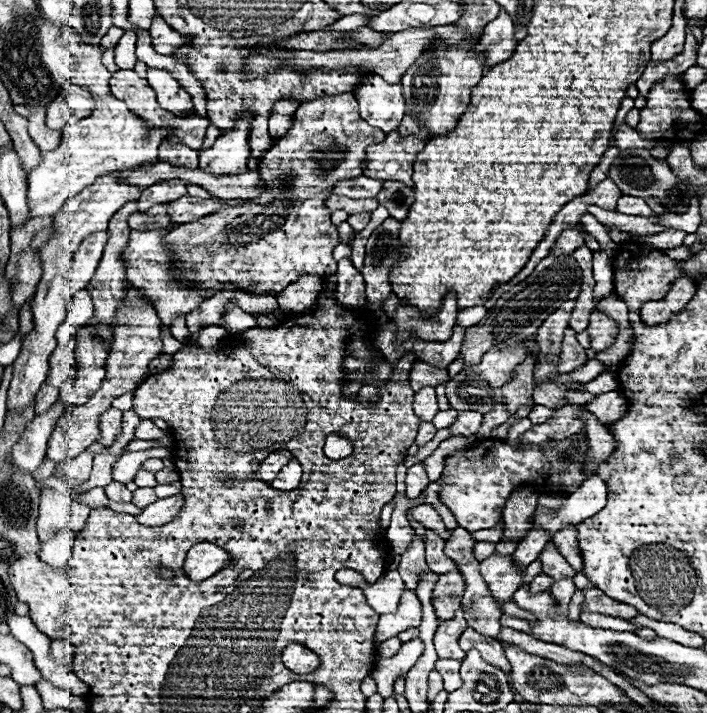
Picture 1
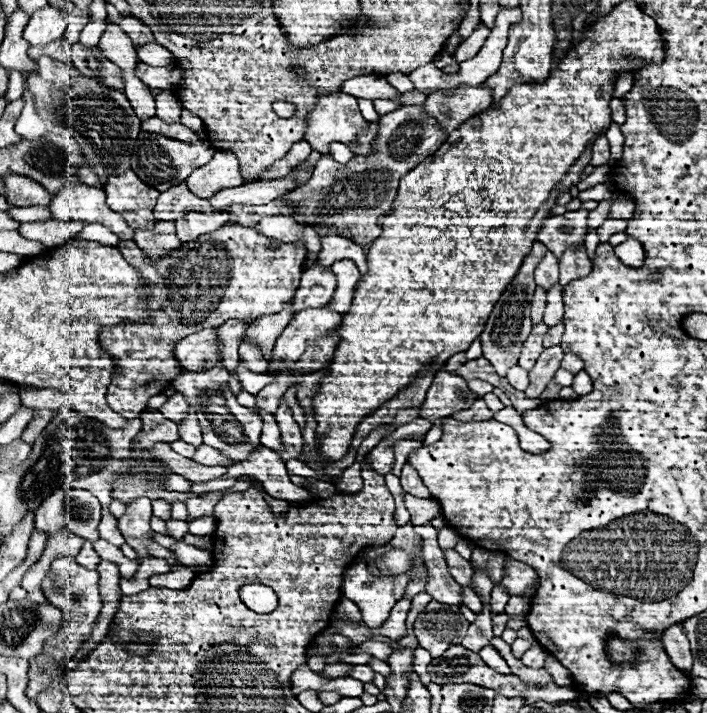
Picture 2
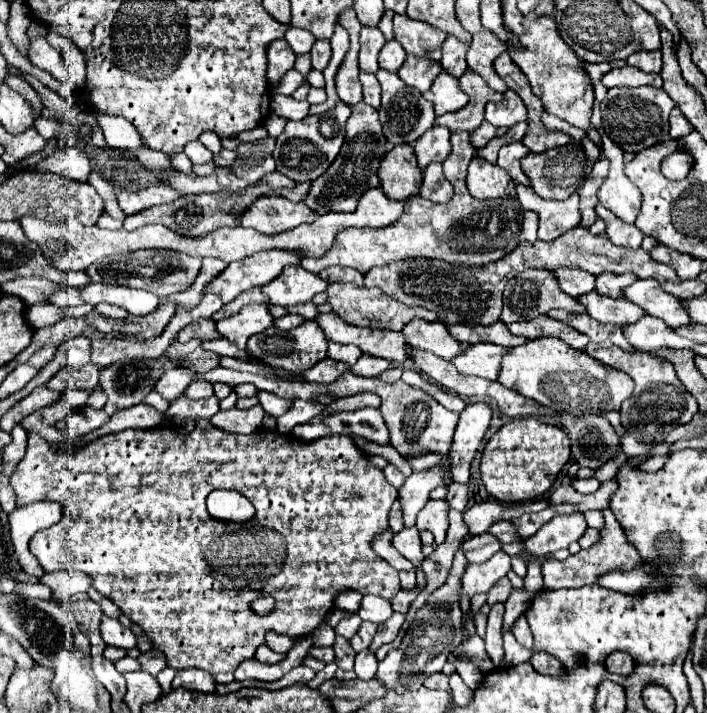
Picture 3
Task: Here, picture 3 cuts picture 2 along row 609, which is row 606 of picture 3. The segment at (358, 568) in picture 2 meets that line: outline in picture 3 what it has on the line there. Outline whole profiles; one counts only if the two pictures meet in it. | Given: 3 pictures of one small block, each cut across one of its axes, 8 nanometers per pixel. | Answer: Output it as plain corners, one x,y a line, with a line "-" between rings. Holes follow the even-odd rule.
364,596
358,608
358,616
362,620
370,620
374,624
382,624
392,616
392,604
378,596

